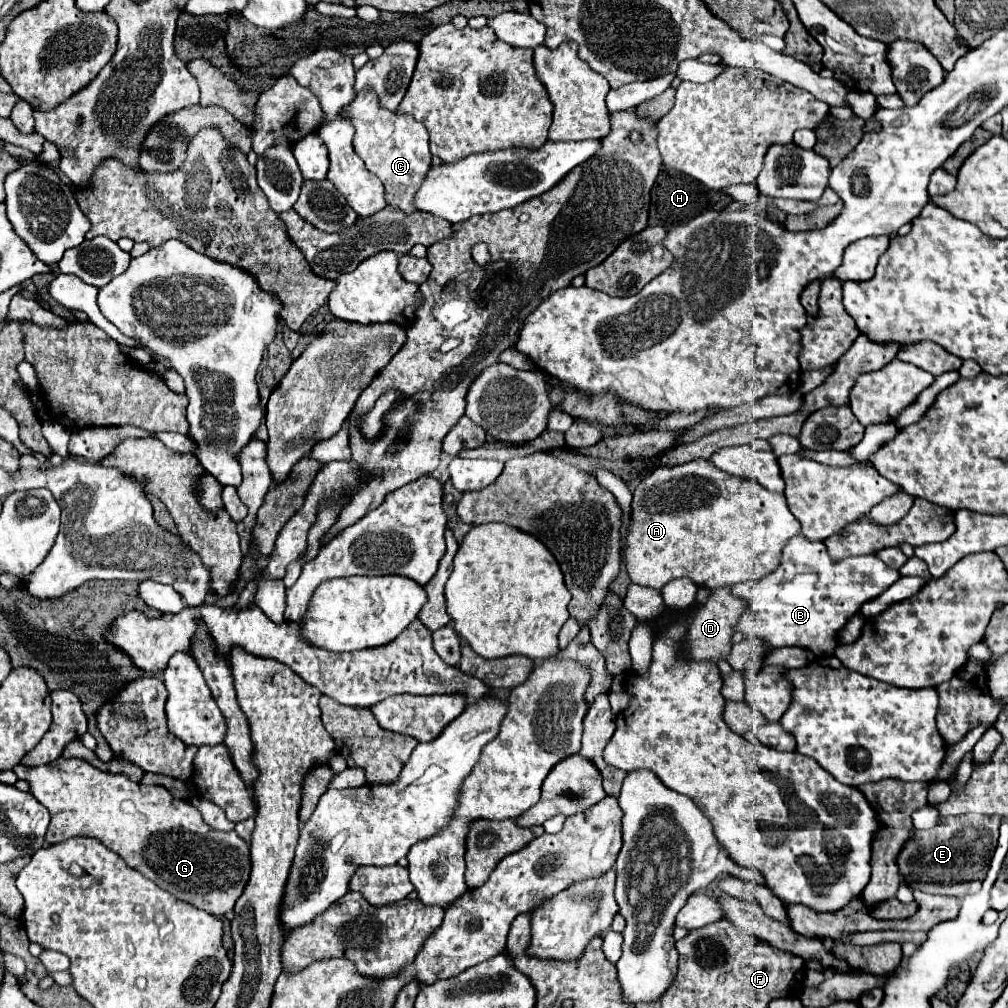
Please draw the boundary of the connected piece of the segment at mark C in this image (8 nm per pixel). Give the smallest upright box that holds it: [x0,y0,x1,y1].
[345,89,433,213]

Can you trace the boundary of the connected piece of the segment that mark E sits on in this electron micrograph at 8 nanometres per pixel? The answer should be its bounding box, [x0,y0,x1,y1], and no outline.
[897,813,999,899]

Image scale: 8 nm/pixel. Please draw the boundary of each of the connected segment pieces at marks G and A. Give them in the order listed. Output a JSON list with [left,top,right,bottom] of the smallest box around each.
[[13,757,251,917],[625,459,801,591]]

